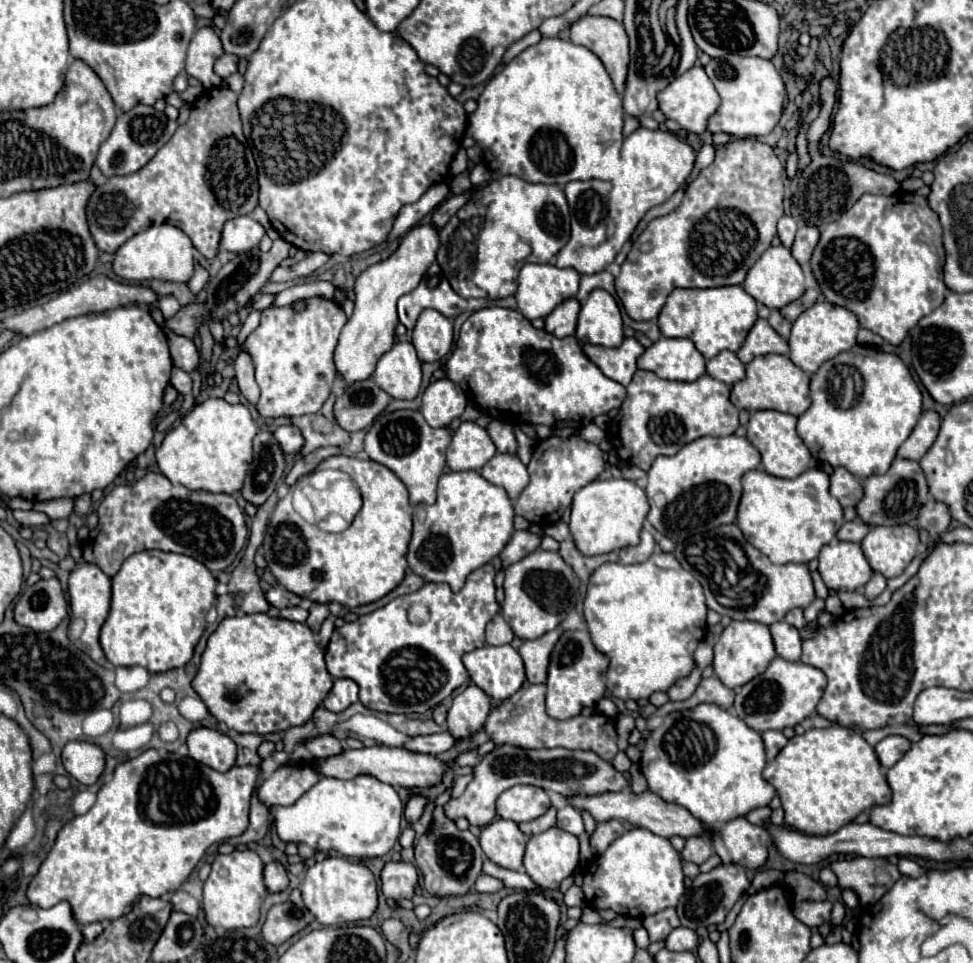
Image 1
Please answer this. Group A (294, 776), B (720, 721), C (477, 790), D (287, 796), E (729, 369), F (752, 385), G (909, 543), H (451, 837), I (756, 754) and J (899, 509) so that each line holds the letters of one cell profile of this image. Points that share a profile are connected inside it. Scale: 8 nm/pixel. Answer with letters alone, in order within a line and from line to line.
A D
B I
C
E
F
G
H
J

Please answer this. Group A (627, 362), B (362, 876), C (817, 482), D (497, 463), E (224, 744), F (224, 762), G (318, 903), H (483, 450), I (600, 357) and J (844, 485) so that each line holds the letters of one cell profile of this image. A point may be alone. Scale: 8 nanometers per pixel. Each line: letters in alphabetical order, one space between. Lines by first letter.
A I
B G
C
D
E F
H
J

